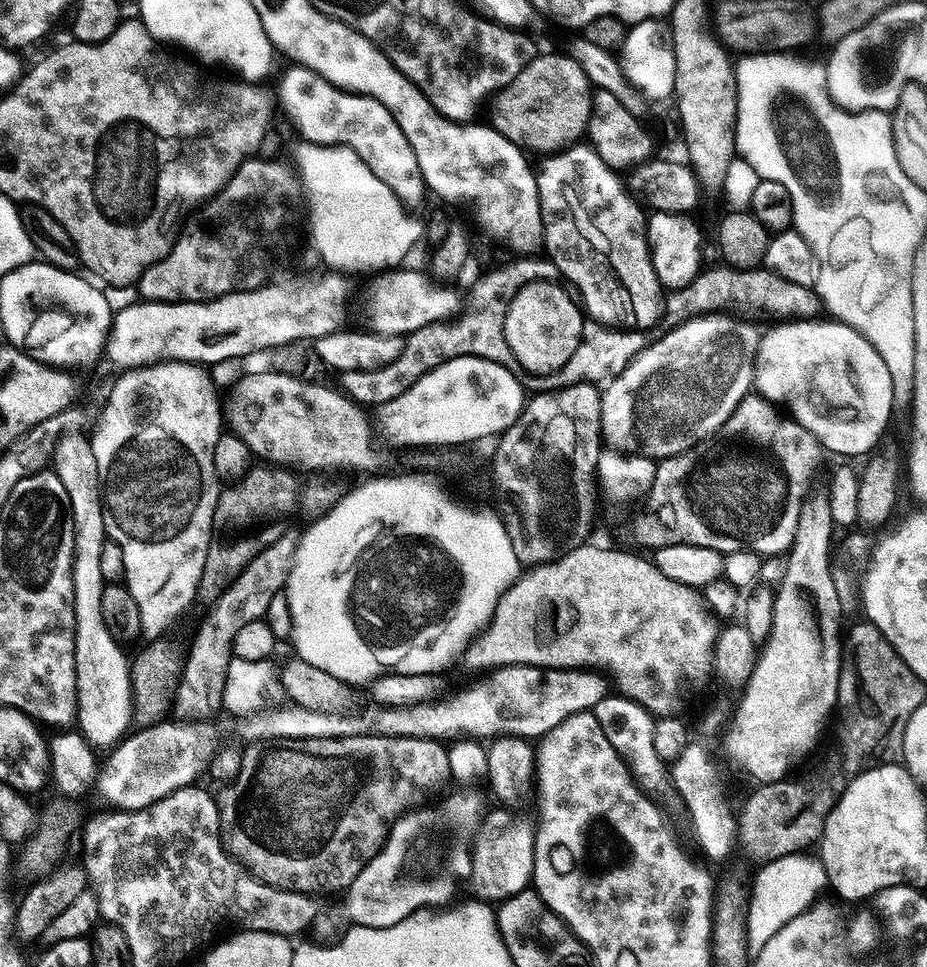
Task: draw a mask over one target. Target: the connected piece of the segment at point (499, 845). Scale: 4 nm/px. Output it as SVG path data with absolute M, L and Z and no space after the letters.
M504 806L487 813L474 845L475 895L484 902L499 902L525 891L532 883L536 824Z

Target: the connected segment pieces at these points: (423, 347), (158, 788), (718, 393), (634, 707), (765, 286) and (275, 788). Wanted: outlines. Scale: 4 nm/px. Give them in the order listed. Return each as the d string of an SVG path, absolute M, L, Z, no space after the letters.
M488 280L488 288L480 284L480 288L472 289L476 292L476 308L466 308L466 311L457 315L451 322L422 326L422 330L409 332L404 337L404 345L398 356L393 361L386 362L384 366L378 366L374 370L359 368L339 373L339 391L361 406L379 406L390 402L390 398L398 398L398 394L410 390L410 386L414 386L418 378L442 366L442 362L450 362L450 358L473 356L486 358L490 362L508 364L510 355L506 338L503 337L504 315L508 307L505 306L504 300L508 300L508 296L514 298L514 295L512 292L504 292L500 300L496 300L496 296L488 296L488 292L492 292L492 280Z
M165 718L159 724L137 727L131 734L125 735L119 744L107 753L108 761L103 761L98 772L98 789L109 800L116 810L133 812L139 808L150 806L162 798L166 798L174 790L195 785L200 775L209 771L212 757L216 755L216 728L207 719Z
M709 312L695 316L692 320L683 320L682 323L667 329L665 336L660 336L656 341L645 343L644 349L636 353L636 356L626 367L624 367L617 376L613 376L607 381L606 387L600 393L600 405L602 406L602 426L600 427L603 439L608 440L613 449L625 450L632 452L639 450L643 455L649 458L663 458L665 456L673 456L679 452L684 452L688 448L693 448L698 441L704 440L707 436L712 436L722 426L722 422L726 422L726 418L730 418L730 414L734 414L734 410L738 406L738 402L742 402L742 398L746 398L753 391L754 381L756 379L756 351L760 345L761 329L756 329L751 324L751 319L741 318L736 314L725 314L724 312Z
M609 694L602 698L602 702L594 705L591 711L598 718L598 726L602 726L602 734L610 741L610 746L618 750L618 754L628 763L629 771L645 789L657 794L670 784L670 772L666 761L658 758L654 750L654 726L656 720L651 712L647 712L642 705L634 702L629 696Z
M719 266L720 268L705 267L704 271L704 292L710 292L710 296L720 298L720 305L725 310L731 309L732 304L744 314L752 314L748 312L769 312L770 315L776 316L772 318L812 318L817 315L816 311L821 311L822 305L819 296L816 295L812 288L806 286L798 286L794 282L786 282L784 278L778 274L774 274L768 268L757 266L748 269L738 269L729 266Z
M355 736L354 738L314 738L313 740L282 740L279 742L252 742L243 749L241 758L241 769L238 770L237 777L234 778L231 784L223 789L224 797L219 797L220 805L220 838L224 841L224 847L227 848L230 856L235 856L252 875L256 876L262 882L266 882L275 888L282 890L294 890L295 892L306 892L309 894L321 894L320 892L336 892L346 890L354 882L354 878L358 878L358 874L370 862L370 858L374 858L374 854L383 846L384 839L388 836L390 825L397 820L405 812L409 811L417 803L416 800L423 792L431 790L435 784L440 784L444 779L449 779L450 773L448 770L448 750L441 741L438 740L423 740L422 738L382 738L381 736Z

